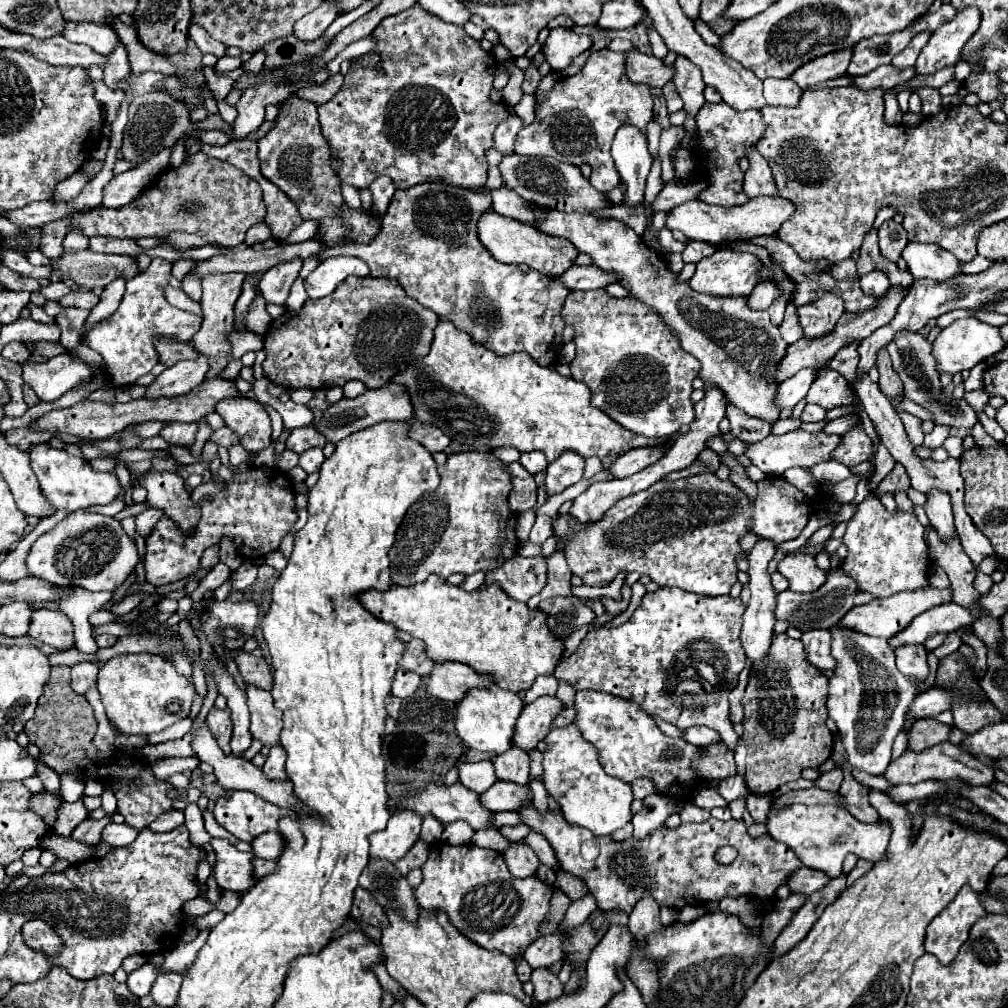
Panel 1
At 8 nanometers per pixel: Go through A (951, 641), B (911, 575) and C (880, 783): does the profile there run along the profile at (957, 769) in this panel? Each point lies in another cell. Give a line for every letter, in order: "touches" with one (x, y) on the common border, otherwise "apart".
A: apart
B: apart
C: touches (888, 779)

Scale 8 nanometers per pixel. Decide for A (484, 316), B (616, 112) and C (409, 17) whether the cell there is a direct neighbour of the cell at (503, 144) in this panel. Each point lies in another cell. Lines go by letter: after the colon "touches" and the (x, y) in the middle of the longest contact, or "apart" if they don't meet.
A: apart
B: touches (515, 139)
C: touches (495, 130)

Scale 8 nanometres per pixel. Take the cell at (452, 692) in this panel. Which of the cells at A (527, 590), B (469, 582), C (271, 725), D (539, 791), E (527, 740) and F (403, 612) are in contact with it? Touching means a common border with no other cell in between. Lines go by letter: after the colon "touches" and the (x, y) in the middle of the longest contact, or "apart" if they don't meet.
A: apart
B: apart
C: apart
D: apart
E: apart
F: touches (469, 667)

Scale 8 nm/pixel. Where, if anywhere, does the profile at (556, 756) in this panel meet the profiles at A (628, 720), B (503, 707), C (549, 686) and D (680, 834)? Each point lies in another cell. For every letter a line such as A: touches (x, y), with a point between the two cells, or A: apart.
A: touches (597, 755)
B: apart
C: apart
D: touches (581, 826)

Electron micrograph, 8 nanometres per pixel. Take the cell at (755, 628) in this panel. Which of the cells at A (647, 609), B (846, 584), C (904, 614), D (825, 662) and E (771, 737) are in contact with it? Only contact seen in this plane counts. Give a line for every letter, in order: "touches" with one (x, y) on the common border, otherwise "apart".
A: touches (740, 633)
B: touches (776, 607)
C: apart
D: apart
E: touches (767, 650)

